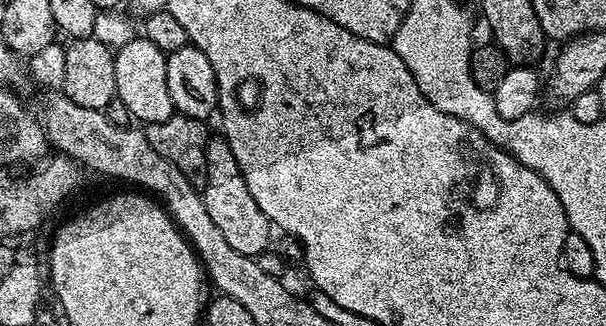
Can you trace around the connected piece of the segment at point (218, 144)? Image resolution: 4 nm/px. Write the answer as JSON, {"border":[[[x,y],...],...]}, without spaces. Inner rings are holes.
{"border":[[[221,134],[214,135],[207,146],[207,182],[203,195],[211,222],[223,230],[223,238],[227,238],[227,243],[234,250],[239,250],[239,254],[256,258],[270,247],[269,220],[263,210],[259,210],[255,198],[251,198],[251,190],[247,190],[247,182],[243,182],[239,162],[235,162],[235,154],[231,154],[231,146]]]}

